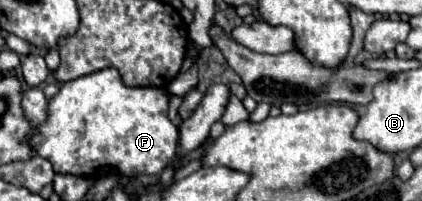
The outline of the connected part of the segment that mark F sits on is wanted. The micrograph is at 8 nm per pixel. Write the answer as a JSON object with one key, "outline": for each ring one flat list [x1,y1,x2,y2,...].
{"outline":[[104,68,60,86,60,92,48,104,48,120,38,126,38,134,30,138,30,146,38,156,50,160,58,174,98,178,100,168,106,168,130,178,156,176,172,162,178,148,178,128,168,118,168,100,164,88,130,88,124,86,116,68]]}

